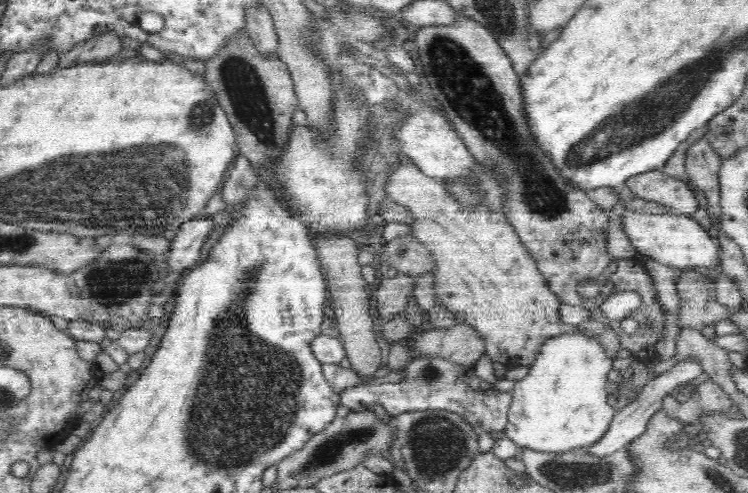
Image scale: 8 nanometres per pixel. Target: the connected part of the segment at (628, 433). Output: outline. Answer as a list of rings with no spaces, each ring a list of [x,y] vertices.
[[[688,359],[678,362],[676,366],[659,374],[657,377],[654,376],[653,378],[649,378],[642,388],[642,391],[639,392],[638,396],[636,396],[632,402],[628,402],[626,406],[618,408],[618,411],[615,412],[614,418],[612,419],[608,432],[605,436],[602,436],[600,441],[587,446],[587,451],[594,456],[610,456],[610,454],[618,452],[620,448],[623,448],[630,442],[636,440],[638,436],[642,436],[644,430],[646,430],[648,421],[652,418],[652,415],[658,409],[662,408],[662,398],[664,398],[666,394],[675,394],[678,387],[692,381],[694,378],[702,374],[702,372],[703,368],[698,362]]]

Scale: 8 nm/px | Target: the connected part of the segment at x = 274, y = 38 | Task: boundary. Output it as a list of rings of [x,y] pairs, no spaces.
[[[261,5],[246,8],[245,31],[260,54],[277,54],[279,38],[266,7]]]

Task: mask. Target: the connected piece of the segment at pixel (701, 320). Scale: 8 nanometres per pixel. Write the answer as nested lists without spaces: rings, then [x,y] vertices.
[[[688,271],[677,277],[679,295],[678,325],[702,330],[730,318],[730,310],[718,303],[717,289],[707,275]]]

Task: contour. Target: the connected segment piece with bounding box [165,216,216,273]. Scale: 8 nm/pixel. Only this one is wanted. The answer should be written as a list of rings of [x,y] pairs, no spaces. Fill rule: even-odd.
[[[201,216],[175,229],[177,234],[170,240],[165,266],[169,272],[180,273],[201,262],[202,248],[212,232],[216,232],[216,224],[208,216]]]

